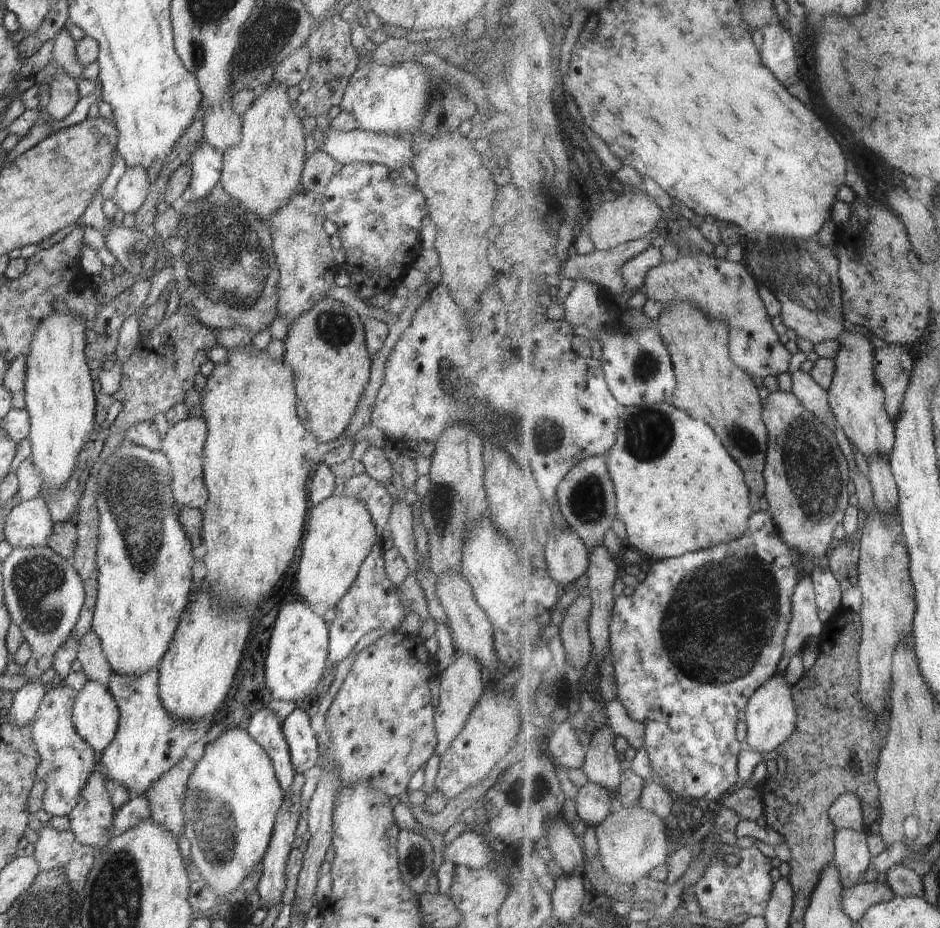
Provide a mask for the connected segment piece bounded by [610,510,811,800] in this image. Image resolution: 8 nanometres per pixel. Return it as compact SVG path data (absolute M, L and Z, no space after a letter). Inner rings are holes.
M757 510L756 514L754 514L754 516L751 518L751 529L742 538L740 538L740 542L732 542L732 544L728 544L728 546L716 546L716 548L712 548L712 550L700 550L700 552L694 552L694 554L686 554L686 556L682 556L682 558L670 558L670 560L664 559L658 561L657 563L653 563L652 557L646 556L640 564L642 564L641 568L643 571L646 571L646 573L636 578L638 586L635 587L635 592L633 595L626 596L622 594L620 597L618 597L613 612L613 621L611 624L612 652L610 655L614 667L614 680L618 686L618 698L620 698L621 701L626 705L626 708L629 710L632 718L644 722L644 724L647 726L648 731L647 736L645 737L645 744L646 750L651 758L652 767L654 767L658 774L663 778L665 784L671 788L674 794L684 796L684 798L698 798L698 800L702 800L702 798L716 800L720 798L720 796L726 797L729 792L732 792L736 788L736 784L738 784L741 780L741 776L739 775L740 755L746 747L738 738L738 718L740 718L738 714L742 712L742 708L747 709L750 706L751 698L754 697L755 694L762 689L768 681L771 681L772 678L777 675L778 670L780 670L782 656L784 656L784 654L787 652L786 639L789 635L789 630L794 618L793 598L795 588L798 586L798 583L802 580L805 574L810 572L811 568L809 568L808 564L804 562L803 554L783 537L783 532L781 531L775 516L770 510ZM688 668L690 668L690 678L684 678L684 674L688 672Z

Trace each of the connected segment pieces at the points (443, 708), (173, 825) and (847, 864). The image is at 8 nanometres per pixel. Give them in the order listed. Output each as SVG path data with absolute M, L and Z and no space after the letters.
M463 653L441 674L439 704L433 714L437 736L435 751L439 755L446 752L453 738L456 738L464 728L470 711L475 707L486 688L487 679L483 666L468 653Z
M184 757L157 778L142 794L149 802L151 818L168 829L176 840L183 835L185 786L194 767L195 762Z
M838 829L836 837L837 853L835 863L839 866L846 888L854 889L864 884L870 866L873 866L868 831Z

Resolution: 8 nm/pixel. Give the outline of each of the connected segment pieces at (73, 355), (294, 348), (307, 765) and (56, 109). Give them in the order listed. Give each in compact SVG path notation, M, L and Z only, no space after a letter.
M60 311L44 317L35 328L30 341L30 350L26 356L26 380L24 380L25 409L30 415L30 432L28 440L31 442L31 457L38 472L41 472L43 486L49 489L61 487L70 478L75 469L75 462L83 446L94 440L94 415L96 399L92 383L94 372L88 367L84 359L84 348L90 339L84 328L84 323L78 317Z
M320 299L310 310L296 317L288 328L285 348L281 352L283 361L292 369L295 376L295 389L298 401L306 407L310 432L316 440L326 443L343 434L356 410L359 398L369 381L371 357L366 343L363 318L337 299Z
M299 705L281 722L292 766L302 774L320 762L317 732L311 727L311 708Z
M58 73L50 82L50 98L46 110L51 119L62 120L66 118L76 103L78 97L77 80L66 73Z

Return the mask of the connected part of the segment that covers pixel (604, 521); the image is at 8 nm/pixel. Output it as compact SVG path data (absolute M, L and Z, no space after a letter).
M595 456L580 461L558 489L558 512L584 539L590 550L602 545L604 536L619 518L618 494L606 457Z

